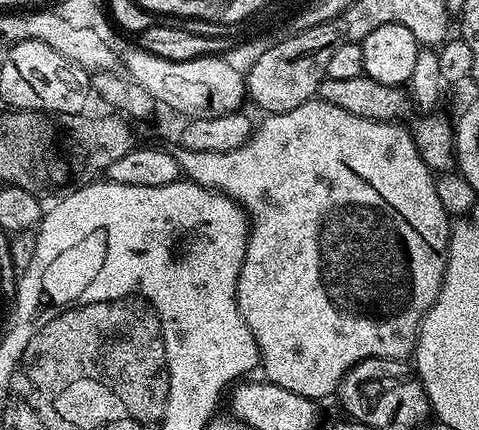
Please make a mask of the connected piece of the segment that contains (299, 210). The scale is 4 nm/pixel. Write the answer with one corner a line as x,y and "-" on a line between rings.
319,99
302,103
302,107
294,107
294,111
269,113
263,120
261,125
259,123
253,128
248,141
228,153
192,151
181,147
173,148
171,152
181,174
187,180
233,197
248,215
248,246
242,271
238,275
236,302
242,319
246,319
246,327
250,327
250,335
254,335
254,343
260,352
260,365
262,370
264,369
263,376
278,387
286,387
286,391
294,391
294,395
299,397
321,399
320,397
328,397
331,393
333,396
339,390
344,374
359,361
371,357
408,359
413,356
420,324
438,299
444,282
448,262
450,217
448,221
444,201
436,190
435,179
432,178
435,177
433,170
429,169
422,159
411,132
407,128
403,129
400,123
362,119
358,115
350,115
350,111
342,111
342,107
334,107
334,103

